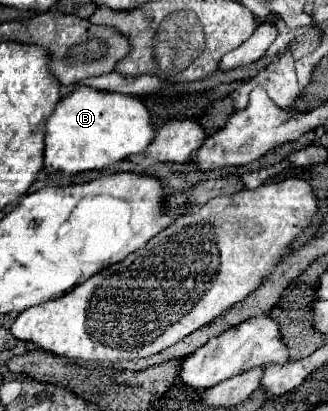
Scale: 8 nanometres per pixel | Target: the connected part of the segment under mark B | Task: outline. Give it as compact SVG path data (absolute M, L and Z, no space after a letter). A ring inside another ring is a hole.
M78 86L62 96L46 120L44 168L62 174L104 170L122 158L144 152L154 140L154 134L152 114L140 96L122 96L118 92L98 92L98 88Z

